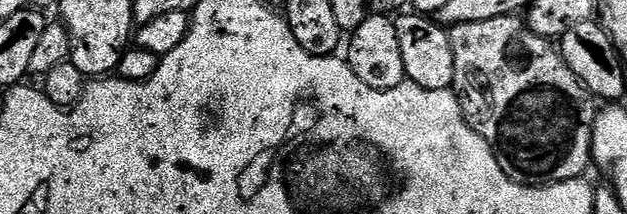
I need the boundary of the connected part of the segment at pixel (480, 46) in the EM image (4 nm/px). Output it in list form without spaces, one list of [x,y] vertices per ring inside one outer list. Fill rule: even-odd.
[[[518,16],[502,17],[501,19],[485,19],[485,23],[461,23],[450,26],[451,46],[453,47],[453,67],[455,68],[455,83],[453,92],[459,98],[459,106],[463,117],[489,143],[489,147],[495,153],[495,157],[501,163],[501,171],[513,179],[513,183],[522,185],[552,185],[561,183],[565,179],[577,179],[584,176],[592,168],[591,159],[591,128],[595,122],[597,112],[596,102],[583,84],[573,75],[573,71],[565,63],[565,59],[559,54],[558,48],[548,38],[537,35],[533,30],[527,28],[526,20]]]

